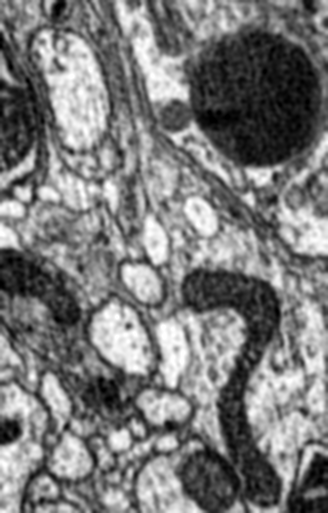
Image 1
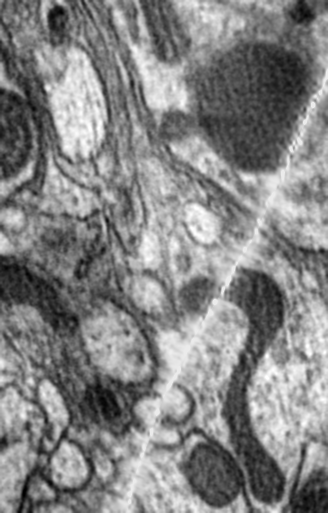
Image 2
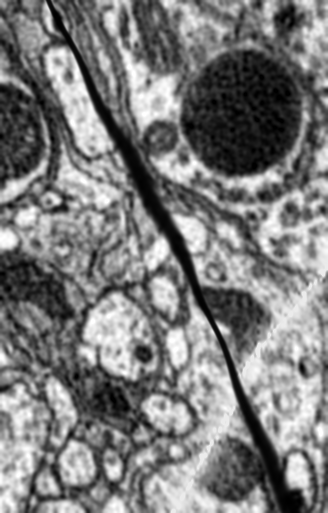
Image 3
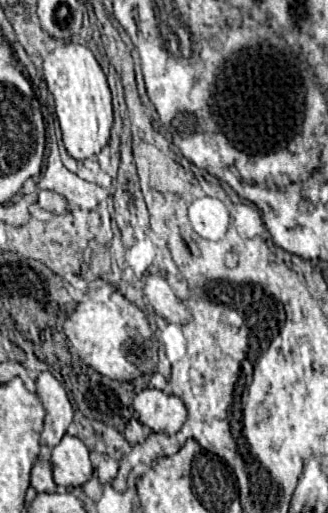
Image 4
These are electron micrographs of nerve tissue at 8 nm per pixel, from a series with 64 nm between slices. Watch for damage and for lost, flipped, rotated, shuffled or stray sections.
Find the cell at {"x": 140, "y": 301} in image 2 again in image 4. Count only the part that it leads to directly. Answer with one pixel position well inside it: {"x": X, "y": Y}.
{"x": 167, "y": 306}

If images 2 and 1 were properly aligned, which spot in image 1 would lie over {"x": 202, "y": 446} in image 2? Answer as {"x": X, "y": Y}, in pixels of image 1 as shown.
{"x": 199, "y": 453}

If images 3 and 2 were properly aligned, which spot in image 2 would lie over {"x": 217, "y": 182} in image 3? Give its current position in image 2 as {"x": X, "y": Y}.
{"x": 234, "y": 174}

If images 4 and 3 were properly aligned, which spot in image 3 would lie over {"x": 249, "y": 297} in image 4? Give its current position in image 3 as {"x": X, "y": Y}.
{"x": 237, "y": 309}

